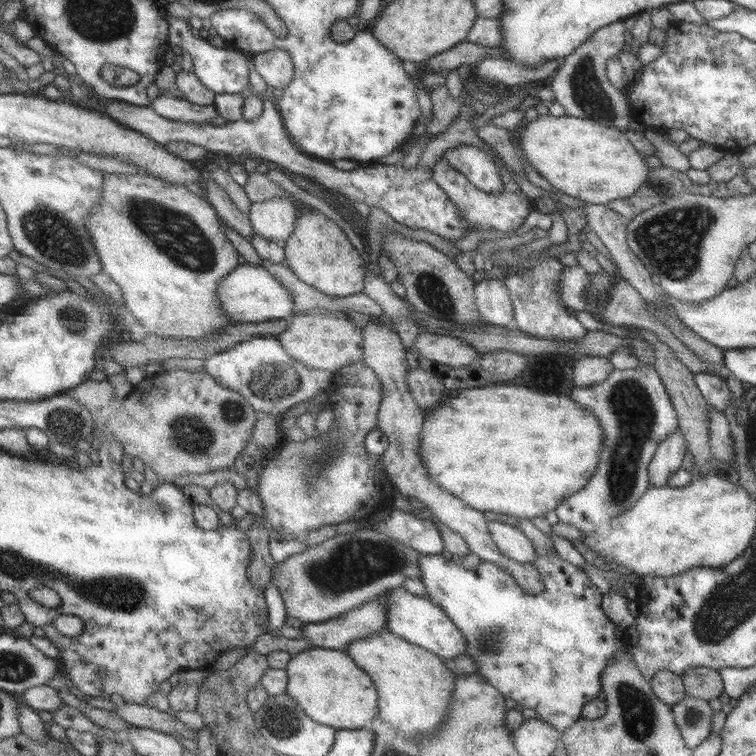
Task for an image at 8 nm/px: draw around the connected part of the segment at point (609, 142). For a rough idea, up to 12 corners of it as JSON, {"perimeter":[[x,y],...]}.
{"perimeter":[[538,115],[517,136],[556,190],[630,198],[648,165],[624,131]]}

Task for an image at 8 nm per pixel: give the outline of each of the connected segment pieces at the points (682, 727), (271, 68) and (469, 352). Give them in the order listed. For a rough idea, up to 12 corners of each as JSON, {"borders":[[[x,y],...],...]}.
{"borders":[[[686,695],[671,710],[686,747],[712,735],[708,701]],[[276,48],[255,56],[270,86],[287,89],[296,78],[293,54]],[[420,331],[414,347],[452,367],[481,356],[460,338]]]}

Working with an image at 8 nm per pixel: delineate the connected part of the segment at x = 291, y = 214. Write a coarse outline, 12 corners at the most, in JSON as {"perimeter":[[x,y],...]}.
{"perimeter":[[278,198],[254,203],[257,235],[286,243],[303,209]]}

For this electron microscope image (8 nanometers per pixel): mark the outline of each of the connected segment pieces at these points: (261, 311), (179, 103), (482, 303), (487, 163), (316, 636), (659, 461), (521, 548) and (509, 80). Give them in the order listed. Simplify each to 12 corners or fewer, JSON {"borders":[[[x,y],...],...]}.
{"borders":[[[246,263],[219,286],[232,321],[262,323],[295,312],[269,270]],[[163,92],[152,106],[178,122],[208,122],[221,114],[212,106]],[[479,278],[475,303],[482,321],[515,329],[504,281]],[[460,143],[440,159],[474,187],[502,190],[497,164],[478,147]],[[382,595],[340,618],[308,622],[304,638],[345,651],[386,627]],[[677,428],[658,447],[648,468],[652,487],[666,486],[680,470],[686,441]],[[504,519],[488,521],[495,545],[506,557],[534,562],[535,545]],[[486,57],[476,74],[487,82],[514,85],[548,78],[563,58],[524,66]]]}

